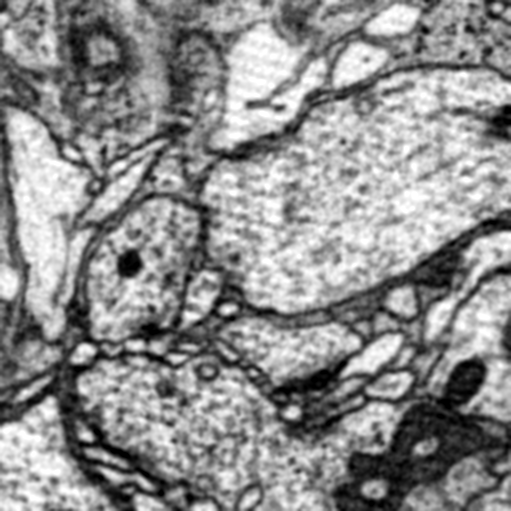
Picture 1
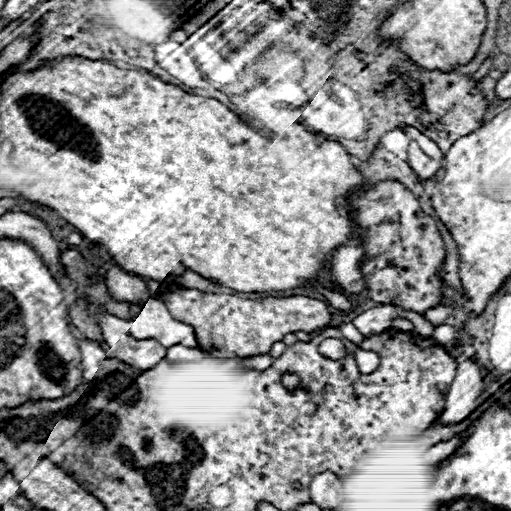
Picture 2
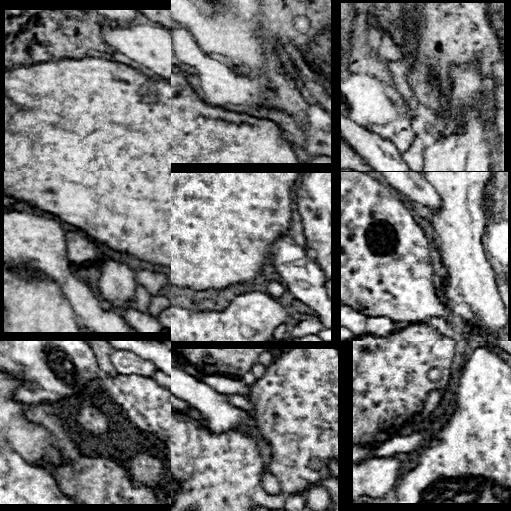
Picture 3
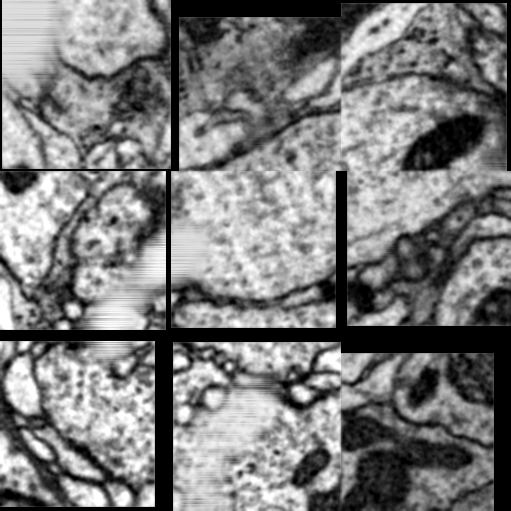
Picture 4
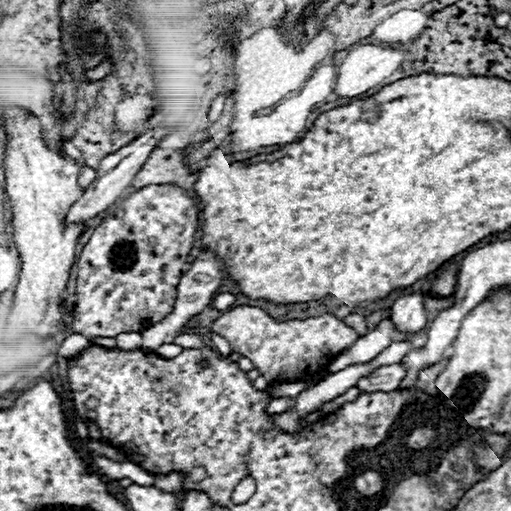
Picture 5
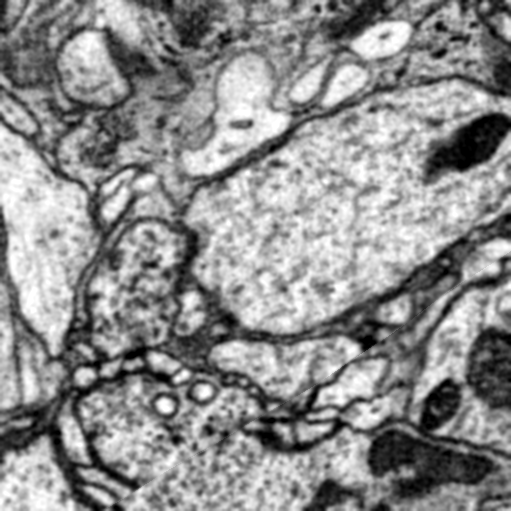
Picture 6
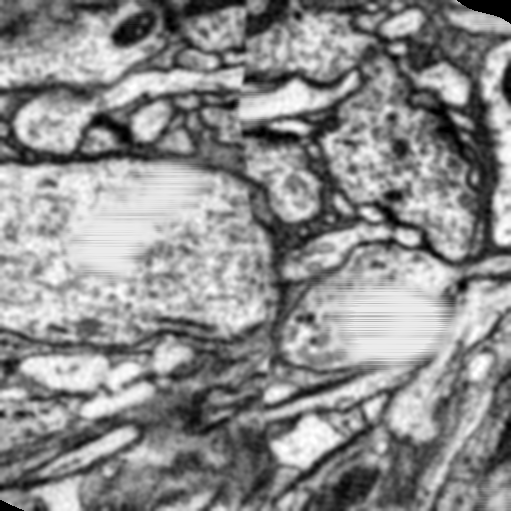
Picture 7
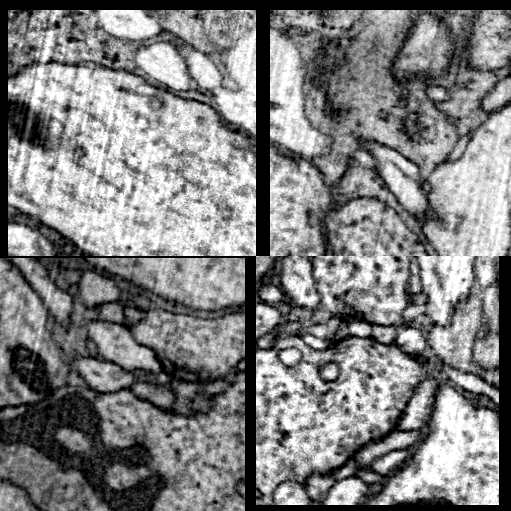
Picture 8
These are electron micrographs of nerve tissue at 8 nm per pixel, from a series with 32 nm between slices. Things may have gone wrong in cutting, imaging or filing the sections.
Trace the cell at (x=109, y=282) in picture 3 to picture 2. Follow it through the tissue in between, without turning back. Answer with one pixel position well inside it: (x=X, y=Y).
(x=123, y=288)

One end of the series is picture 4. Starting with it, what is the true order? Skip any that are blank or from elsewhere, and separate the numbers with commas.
4, 2, 6, 8, 1, 5, 3, 7

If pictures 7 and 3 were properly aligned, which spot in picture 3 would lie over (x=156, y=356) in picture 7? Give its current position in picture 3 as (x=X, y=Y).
(x=208, y=78)

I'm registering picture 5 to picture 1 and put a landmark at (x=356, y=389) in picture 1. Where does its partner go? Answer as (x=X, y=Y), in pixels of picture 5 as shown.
(x=350, y=380)

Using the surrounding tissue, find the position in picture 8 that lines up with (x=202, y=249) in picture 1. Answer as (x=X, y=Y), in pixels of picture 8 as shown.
(x=321, y=249)

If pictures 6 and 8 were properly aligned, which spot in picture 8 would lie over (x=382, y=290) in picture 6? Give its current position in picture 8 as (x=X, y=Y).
(x=111, y=267)

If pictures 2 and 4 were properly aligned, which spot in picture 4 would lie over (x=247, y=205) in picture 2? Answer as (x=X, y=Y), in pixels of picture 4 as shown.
(x=267, y=214)

